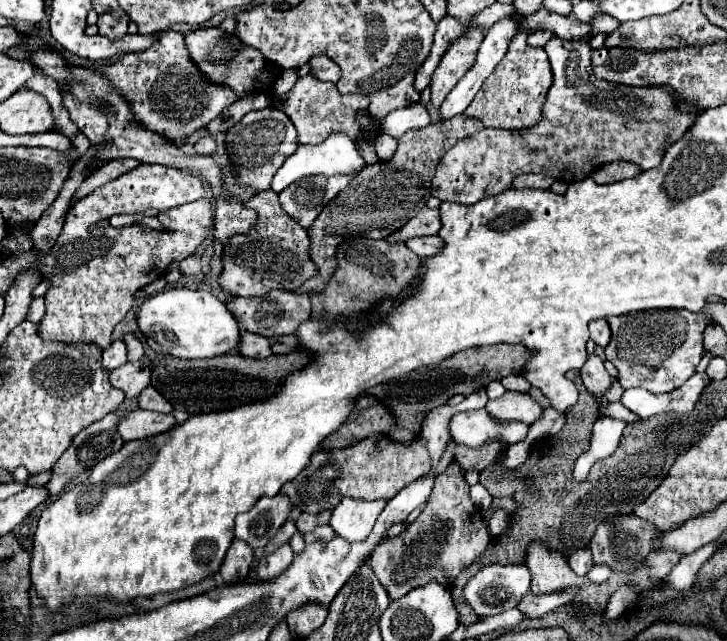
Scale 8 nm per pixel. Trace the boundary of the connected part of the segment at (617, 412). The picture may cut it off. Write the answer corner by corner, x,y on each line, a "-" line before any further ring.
609,403
609,405
601,411
601,415
617,417
617,419
625,419
627,423
633,423
635,419
639,419
635,413
631,413
629,409
625,409
625,407
623,407
623,405
619,405
619,403

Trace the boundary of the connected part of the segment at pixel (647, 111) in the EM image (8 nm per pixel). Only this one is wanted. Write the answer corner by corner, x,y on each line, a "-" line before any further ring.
553,37
543,49
547,51
553,67
553,87
549,89
547,101
543,105
543,119
533,129
483,129
459,141
437,165
431,185
433,197
441,201
471,205
485,197
495,197
497,193
503,193
505,189
509,189
513,177
521,173
543,173
557,181
573,183
589,177
593,169
611,161
629,161
645,171
661,163
665,153
663,139
669,137
669,143
675,143
693,125
697,117
691,113
679,113
675,109
675,101
659,87
625,87
593,77
591,47
587,43

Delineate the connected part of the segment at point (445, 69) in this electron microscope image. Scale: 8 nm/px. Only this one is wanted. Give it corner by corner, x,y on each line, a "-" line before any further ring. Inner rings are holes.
469,29
463,37
459,37
443,55
439,67
433,73
431,81
431,103
433,107
441,107
447,93
453,89
453,85
459,83
459,79
471,69
475,63
475,53
479,51
479,45
483,41
483,33
479,29

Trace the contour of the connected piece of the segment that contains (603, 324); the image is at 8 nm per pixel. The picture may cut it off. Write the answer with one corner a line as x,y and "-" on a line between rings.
605,319
591,321
591,325
589,325
589,333
591,333
591,339
593,339
597,345
607,347
609,337
611,337
611,329
609,329
609,323
607,323

